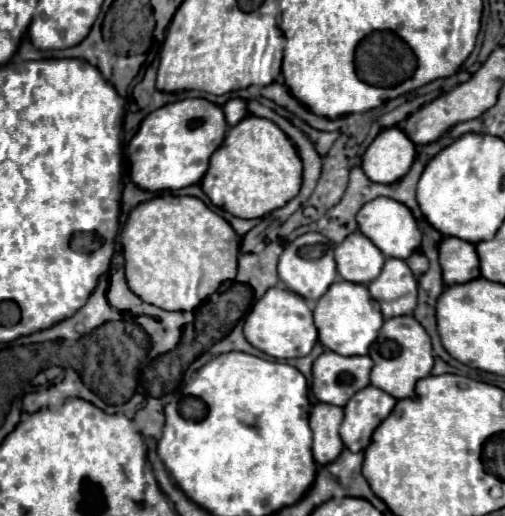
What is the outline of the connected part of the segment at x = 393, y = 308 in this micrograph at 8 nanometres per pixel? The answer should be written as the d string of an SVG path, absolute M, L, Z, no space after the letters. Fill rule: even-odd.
M388 258L380 276L368 284L372 298L380 304L382 316L408 316L416 308L416 278L404 260Z

